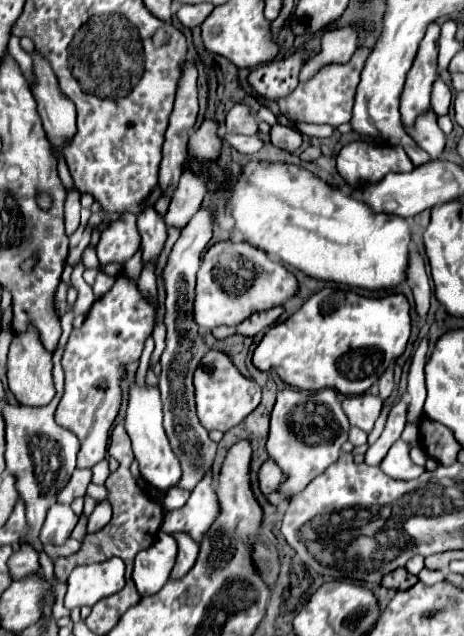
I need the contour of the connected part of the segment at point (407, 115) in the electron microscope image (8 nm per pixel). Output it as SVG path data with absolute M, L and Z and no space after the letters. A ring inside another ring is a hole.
M431 22L427 26L425 38L419 44L401 96L401 120L405 124L413 124L413 120L431 106L431 86L437 76L437 40L439 24Z

